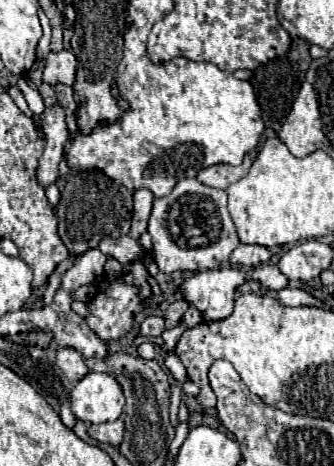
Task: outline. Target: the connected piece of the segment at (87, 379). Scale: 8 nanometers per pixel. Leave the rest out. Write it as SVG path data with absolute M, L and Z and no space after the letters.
M87 372L71 390L71 410L85 424L117 420L125 406L119 382L105 372Z

